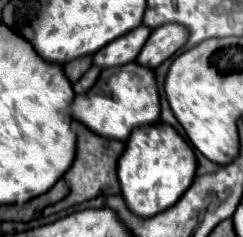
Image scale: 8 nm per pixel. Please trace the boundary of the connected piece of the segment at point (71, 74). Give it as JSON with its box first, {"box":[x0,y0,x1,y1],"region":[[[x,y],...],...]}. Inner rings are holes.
{"box":[64,57,92,83],"region":[[[80,57],[76,61],[70,61],[68,65],[64,65],[64,73],[68,77],[70,83],[76,83],[92,65],[92,59],[90,57]]]}

